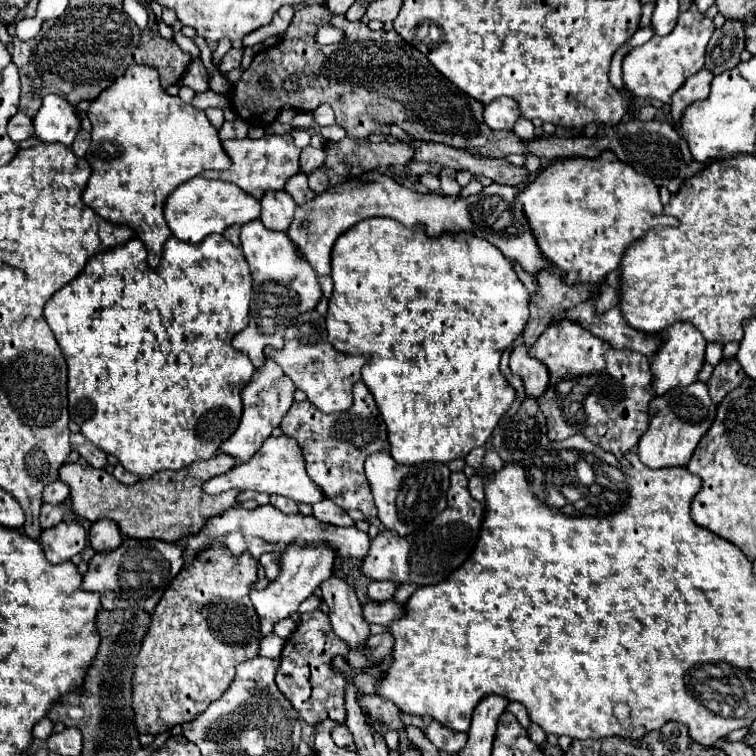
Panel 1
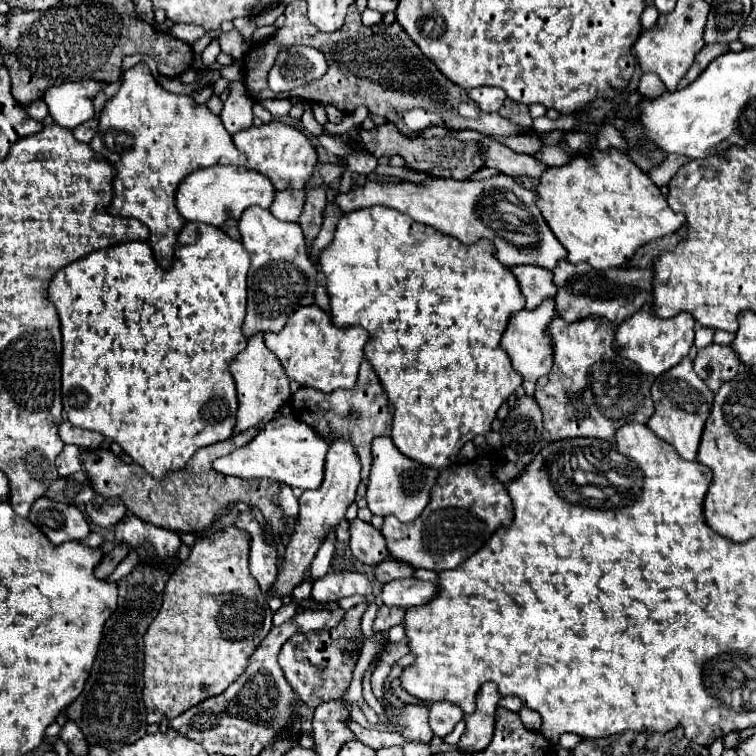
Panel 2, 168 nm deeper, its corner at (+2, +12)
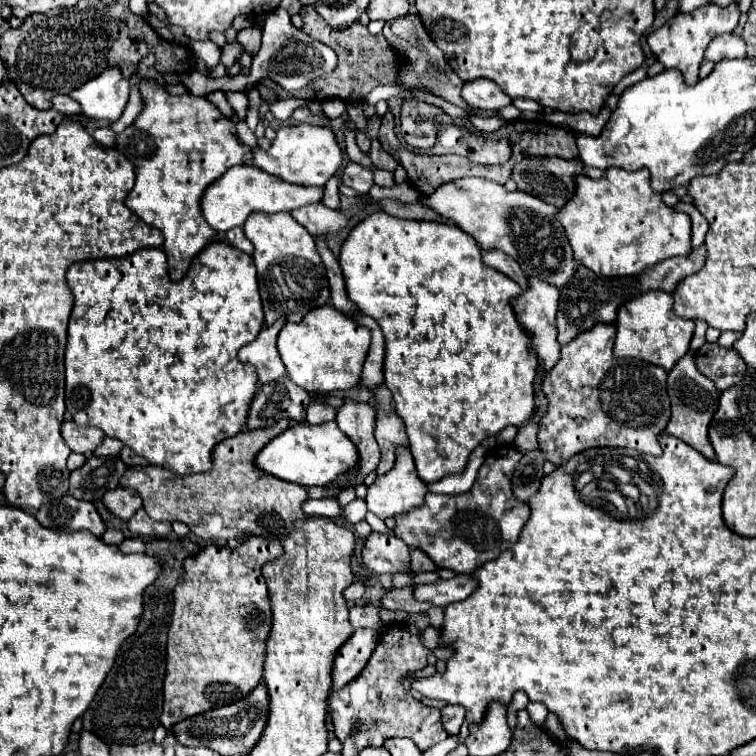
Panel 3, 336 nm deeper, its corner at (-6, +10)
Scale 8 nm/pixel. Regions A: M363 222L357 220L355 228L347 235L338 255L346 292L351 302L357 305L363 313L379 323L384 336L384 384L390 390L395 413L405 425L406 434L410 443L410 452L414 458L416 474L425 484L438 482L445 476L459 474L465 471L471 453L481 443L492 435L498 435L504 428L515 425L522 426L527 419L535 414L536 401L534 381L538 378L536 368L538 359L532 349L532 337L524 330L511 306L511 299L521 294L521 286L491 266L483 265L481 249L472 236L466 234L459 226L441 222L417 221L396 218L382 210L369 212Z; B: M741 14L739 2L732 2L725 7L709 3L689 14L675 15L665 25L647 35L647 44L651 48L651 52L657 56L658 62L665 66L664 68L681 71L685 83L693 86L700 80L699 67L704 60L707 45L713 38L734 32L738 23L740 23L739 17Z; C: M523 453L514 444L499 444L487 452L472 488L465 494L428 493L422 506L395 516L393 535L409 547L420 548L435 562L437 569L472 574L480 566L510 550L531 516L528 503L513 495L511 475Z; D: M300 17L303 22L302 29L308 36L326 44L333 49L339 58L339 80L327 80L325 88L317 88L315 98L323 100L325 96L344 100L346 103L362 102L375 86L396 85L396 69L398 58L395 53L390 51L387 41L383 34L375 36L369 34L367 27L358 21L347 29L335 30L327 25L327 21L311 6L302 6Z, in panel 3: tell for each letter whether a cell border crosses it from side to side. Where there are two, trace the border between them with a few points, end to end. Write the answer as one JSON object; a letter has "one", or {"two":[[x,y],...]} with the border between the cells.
{"A":"one","B":"one","C":"one","D":"one"}

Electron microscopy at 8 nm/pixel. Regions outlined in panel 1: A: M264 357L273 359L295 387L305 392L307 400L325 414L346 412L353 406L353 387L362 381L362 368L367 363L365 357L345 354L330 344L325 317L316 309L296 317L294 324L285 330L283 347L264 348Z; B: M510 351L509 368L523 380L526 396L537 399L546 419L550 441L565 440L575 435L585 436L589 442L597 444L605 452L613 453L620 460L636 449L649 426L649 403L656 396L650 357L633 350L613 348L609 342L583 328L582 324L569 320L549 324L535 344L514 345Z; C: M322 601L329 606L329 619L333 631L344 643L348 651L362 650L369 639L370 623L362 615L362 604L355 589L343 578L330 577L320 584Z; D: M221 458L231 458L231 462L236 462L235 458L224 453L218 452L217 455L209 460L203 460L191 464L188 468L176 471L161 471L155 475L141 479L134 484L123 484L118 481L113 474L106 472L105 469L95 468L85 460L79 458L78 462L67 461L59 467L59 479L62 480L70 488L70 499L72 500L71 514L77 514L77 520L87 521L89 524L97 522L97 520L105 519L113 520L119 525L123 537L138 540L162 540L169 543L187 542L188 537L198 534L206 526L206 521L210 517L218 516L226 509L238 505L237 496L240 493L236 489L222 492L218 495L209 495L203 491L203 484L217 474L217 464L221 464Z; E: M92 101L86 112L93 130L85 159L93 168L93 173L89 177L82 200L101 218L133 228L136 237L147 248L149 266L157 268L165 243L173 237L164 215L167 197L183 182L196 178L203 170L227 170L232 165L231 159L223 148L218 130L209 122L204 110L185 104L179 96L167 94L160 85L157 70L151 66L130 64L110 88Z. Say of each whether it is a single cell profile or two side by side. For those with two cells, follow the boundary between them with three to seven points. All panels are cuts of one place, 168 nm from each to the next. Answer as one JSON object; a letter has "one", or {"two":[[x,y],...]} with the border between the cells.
{"A":"one","B":{"two":[[529,346],[528,353],[536,357],[544,365],[549,377],[546,388],[537,399]]},"C":"one","D":"one","E":"one"}

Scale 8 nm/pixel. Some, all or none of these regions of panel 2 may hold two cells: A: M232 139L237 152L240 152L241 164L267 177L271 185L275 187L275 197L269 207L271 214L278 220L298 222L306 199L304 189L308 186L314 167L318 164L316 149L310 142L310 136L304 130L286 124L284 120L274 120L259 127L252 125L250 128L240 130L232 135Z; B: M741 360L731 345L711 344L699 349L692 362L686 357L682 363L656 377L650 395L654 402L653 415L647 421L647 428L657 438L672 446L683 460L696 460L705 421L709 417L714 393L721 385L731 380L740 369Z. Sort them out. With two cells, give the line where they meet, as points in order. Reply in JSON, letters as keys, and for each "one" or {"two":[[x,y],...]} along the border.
{"A":{"two":[[303,189],[288,188],[276,191]]},"B":{"two":[[693,362],[692,368],[696,375],[714,392]]}}

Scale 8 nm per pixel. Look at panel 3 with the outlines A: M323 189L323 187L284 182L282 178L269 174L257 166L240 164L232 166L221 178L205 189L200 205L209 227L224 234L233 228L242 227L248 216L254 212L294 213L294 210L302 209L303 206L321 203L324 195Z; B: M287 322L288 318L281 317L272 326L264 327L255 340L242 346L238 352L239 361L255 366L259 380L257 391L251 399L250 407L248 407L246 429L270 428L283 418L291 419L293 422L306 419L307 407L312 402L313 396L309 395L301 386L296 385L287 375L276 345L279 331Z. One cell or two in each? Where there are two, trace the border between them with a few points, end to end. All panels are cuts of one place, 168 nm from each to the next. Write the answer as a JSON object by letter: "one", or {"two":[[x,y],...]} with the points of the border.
{"A":"one","B":{"two":[[286,375],[272,380],[258,385]]}}

